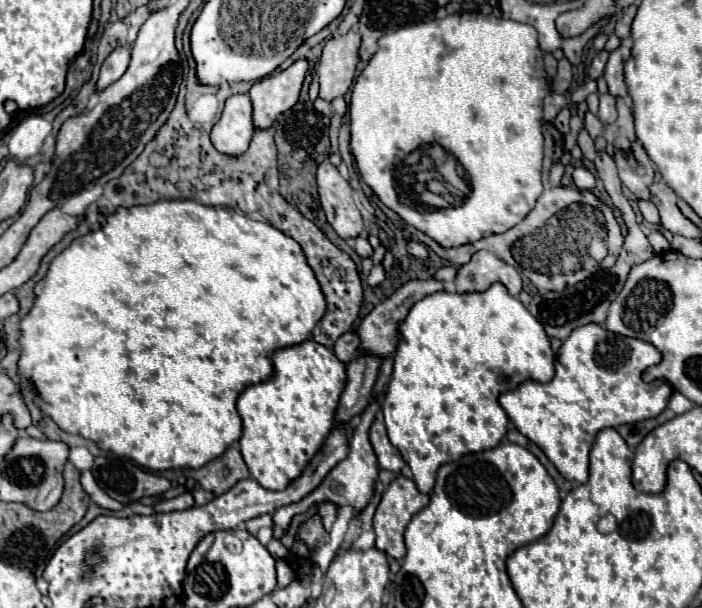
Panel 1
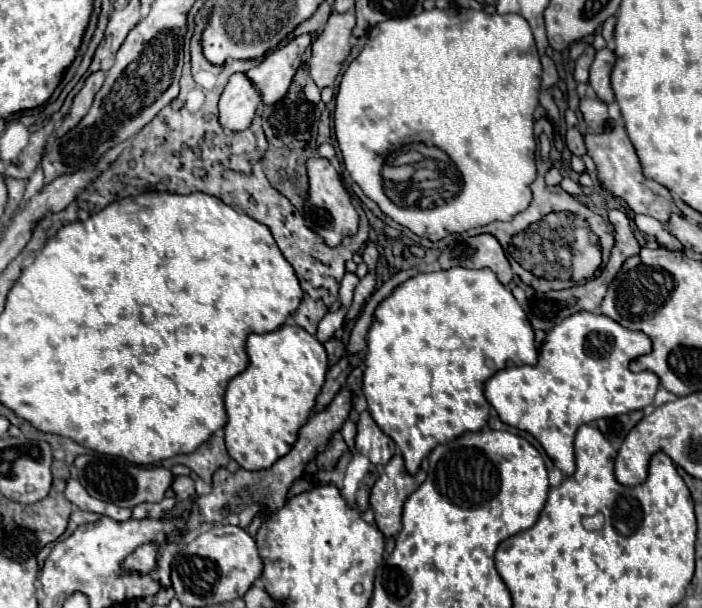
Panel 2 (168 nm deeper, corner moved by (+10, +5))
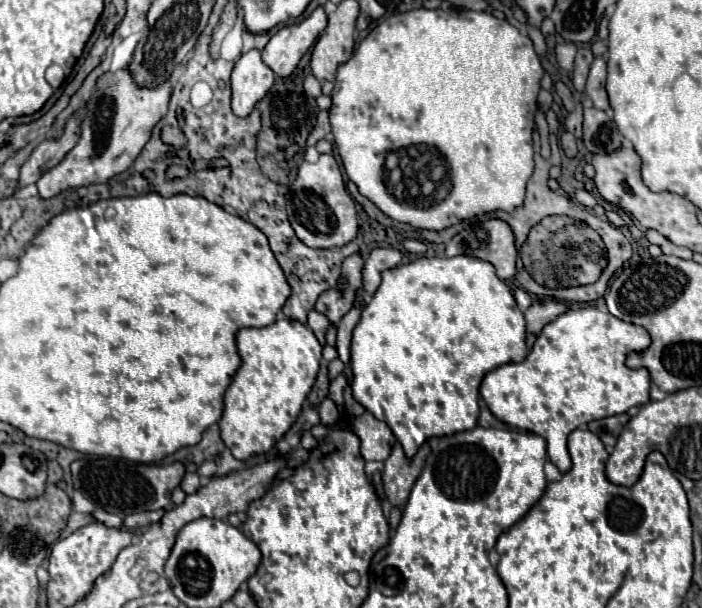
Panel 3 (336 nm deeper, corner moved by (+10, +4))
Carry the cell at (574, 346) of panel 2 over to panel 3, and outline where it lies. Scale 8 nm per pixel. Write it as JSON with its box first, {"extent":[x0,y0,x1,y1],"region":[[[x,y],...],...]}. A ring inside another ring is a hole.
{"extent":[480,307,650,473],"region":[[[576,307],[558,315],[552,323],[544,325],[534,347],[522,363],[506,363],[490,371],[480,385],[480,395],[486,401],[492,415],[510,427],[518,427],[536,433],[546,439],[550,461],[566,473],[572,467],[566,447],[568,435],[584,423],[604,419],[610,415],[626,413],[630,407],[650,401],[650,375],[644,369],[630,369],[624,365],[628,351],[644,351],[650,345],[650,335],[644,327],[616,319],[610,313],[602,313],[594,307]]]}

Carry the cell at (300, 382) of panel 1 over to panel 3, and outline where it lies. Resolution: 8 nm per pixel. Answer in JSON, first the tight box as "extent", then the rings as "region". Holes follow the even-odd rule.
{"extent":[218,319,322,461],"region":[[[292,319],[274,321],[260,329],[240,329],[236,347],[242,365],[224,395],[224,413],[218,425],[222,441],[232,449],[232,455],[238,461],[248,461],[254,455],[270,453],[296,421],[302,403],[316,381],[322,347],[306,325]]]}

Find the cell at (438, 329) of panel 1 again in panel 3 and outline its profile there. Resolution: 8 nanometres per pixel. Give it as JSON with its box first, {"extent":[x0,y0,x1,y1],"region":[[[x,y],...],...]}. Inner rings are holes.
{"extent":[350,255,526,457],"region":[[[458,255],[458,257],[418,257],[410,263],[402,263],[396,265],[392,269],[386,269],[382,273],[382,283],[380,287],[374,291],[374,295],[370,297],[370,301],[364,305],[360,321],[356,323],[354,331],[352,331],[352,345],[350,345],[350,363],[352,363],[352,395],[354,399],[364,405],[376,419],[386,421],[388,427],[392,429],[392,433],[396,435],[396,439],[402,443],[404,453],[408,457],[412,457],[418,447],[428,441],[434,435],[452,435],[456,431],[466,431],[476,427],[476,419],[478,419],[478,387],[480,381],[484,379],[484,375],[500,365],[512,363],[516,357],[516,361],[520,363],[526,357],[526,327],[524,327],[524,315],[522,311],[516,307],[516,301],[512,297],[510,287],[496,277],[492,263],[470,257],[470,255]]]}

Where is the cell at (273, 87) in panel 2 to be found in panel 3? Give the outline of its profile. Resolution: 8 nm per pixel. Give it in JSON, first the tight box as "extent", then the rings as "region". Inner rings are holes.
{"extent":[262,7,328,77],"region":[[[316,7],[314,13],[310,13],[310,17],[306,17],[304,21],[282,27],[264,47],[262,61],[276,75],[288,77],[296,69],[300,57],[308,51],[308,47],[314,45],[326,25],[328,15],[324,7]]]}

